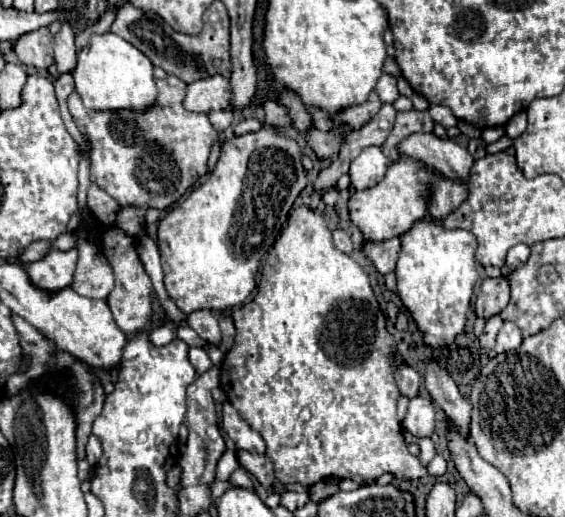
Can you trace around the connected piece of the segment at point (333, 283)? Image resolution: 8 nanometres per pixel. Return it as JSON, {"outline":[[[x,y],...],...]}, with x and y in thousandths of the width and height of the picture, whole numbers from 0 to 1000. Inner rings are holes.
{"outline":[[[531,397],[513,412],[510,439],[499,447],[496,462],[478,482],[474,501],[464,516],[464,536],[460,536],[453,574],[442,586],[432,586],[428,594],[414,594],[411,621],[418,629],[418,652],[414,652],[411,675],[400,683],[393,710],[389,710],[389,718],[393,718],[389,749],[400,760],[404,776],[421,791],[428,810],[439,814],[442,826],[450,826],[450,834],[457,834],[464,841],[464,849],[471,853],[471,880],[485,892],[488,926],[496,934],[503,934],[503,938],[510,938],[510,934],[556,938],[581,923],[623,926],[630,934],[658,934],[669,923],[676,923],[680,915],[694,915],[697,926],[733,930],[733,926],[743,926],[754,919],[754,907],[743,899],[740,884],[733,884],[722,872],[722,861],[712,841],[712,822],[701,807],[701,776],[708,768],[708,756],[697,741],[694,710],[687,702],[687,691],[701,667],[697,667],[697,652],[683,636],[683,613],[673,602],[673,617],[669,617],[669,582],[662,574],[662,563],[655,555],[648,524],[623,497],[609,493],[605,485],[598,485],[591,478],[588,447],[584,447],[577,424],[563,408],[556,408],[542,397]]]}

